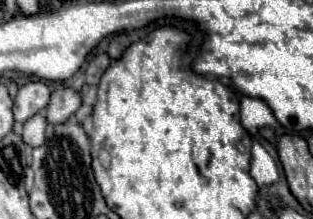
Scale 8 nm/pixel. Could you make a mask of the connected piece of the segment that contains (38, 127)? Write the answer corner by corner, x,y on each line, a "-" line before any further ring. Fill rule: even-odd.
38,114
38,116
32,116
30,120
26,120
24,132
22,132
24,142
30,146
44,144
46,142
46,126
48,126
48,120
44,114

